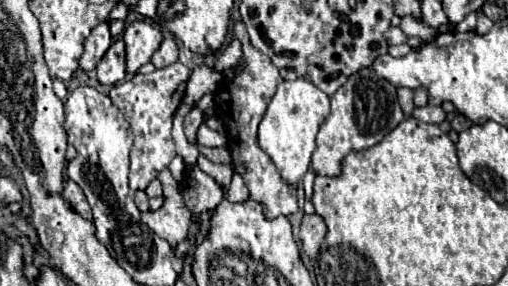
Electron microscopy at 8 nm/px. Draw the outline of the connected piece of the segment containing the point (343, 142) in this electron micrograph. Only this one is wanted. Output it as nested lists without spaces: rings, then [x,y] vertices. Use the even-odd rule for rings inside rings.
[[[365,67],[353,73],[337,91],[331,95],[331,115],[319,129],[317,149],[313,153],[313,169],[319,175],[339,175],[341,161],[349,151],[363,151],[379,143],[395,125],[405,119],[403,109],[397,101],[397,87],[383,81],[375,69]]]

